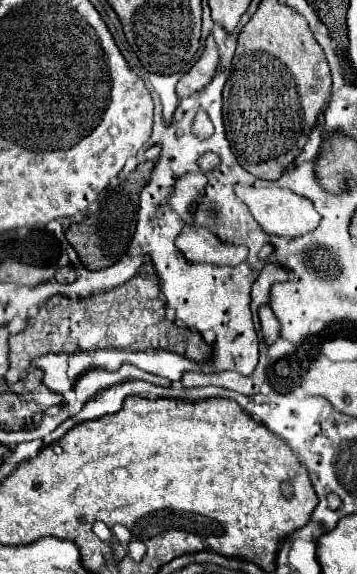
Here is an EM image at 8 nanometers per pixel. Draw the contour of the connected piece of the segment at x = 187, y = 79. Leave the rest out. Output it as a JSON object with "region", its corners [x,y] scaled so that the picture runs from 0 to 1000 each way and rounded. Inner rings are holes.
{"region":[[[588,59],[577,66],[577,84],[571,84],[560,105],[499,143],[493,160],[499,160],[504,171],[521,171],[538,160],[560,160],[594,139],[594,132],[605,125],[605,115],[611,115],[611,98],[616,98],[611,80],[599,73],[599,63]]]}

